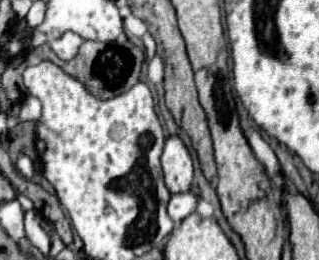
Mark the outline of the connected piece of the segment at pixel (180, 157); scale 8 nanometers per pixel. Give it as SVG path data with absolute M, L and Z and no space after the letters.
M167 137L165 149L163 149L163 177L165 187L171 195L183 193L191 189L193 183L193 161L179 137Z

